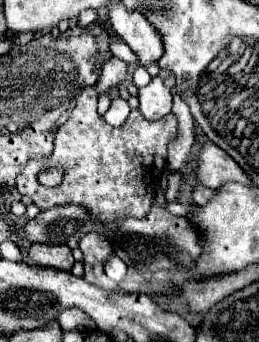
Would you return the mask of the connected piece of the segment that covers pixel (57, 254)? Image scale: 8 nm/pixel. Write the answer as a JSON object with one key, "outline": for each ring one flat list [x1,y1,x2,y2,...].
{"outline":[[33,243,29,247,29,259,37,267,53,267,71,271,75,259,69,247,65,245,47,245,47,243]]}

